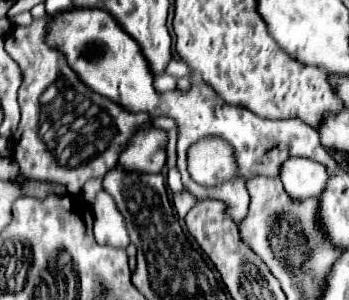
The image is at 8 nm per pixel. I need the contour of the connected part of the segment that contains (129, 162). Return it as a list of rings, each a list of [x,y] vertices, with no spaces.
[[[150,128],[146,134],[138,134],[134,142],[120,154],[118,168],[124,172],[158,174],[166,164],[166,132]]]

